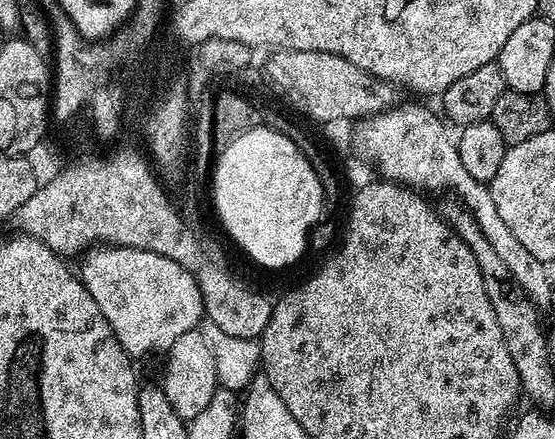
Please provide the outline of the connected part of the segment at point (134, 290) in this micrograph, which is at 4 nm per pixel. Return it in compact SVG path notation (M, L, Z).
M123 245L91 248L89 252L81 258L81 261L82 273L80 269L80 280L82 285L88 291L88 295L92 295L92 299L96 299L96 307L100 307L100 315L104 315L104 319L108 319L108 327L112 327L112 331L116 335L116 339L120 343L120 347L124 347L124 351L130 358L139 359L138 357L146 357L149 353L165 355L169 353L172 343L176 343L176 339L180 339L180 335L184 335L188 331L199 328L200 322L204 317L200 287L196 283L194 276L184 267L180 267L180 263L176 263L172 259L164 259L164 255L156 255L152 251L133 249L132 247L124 247Z

